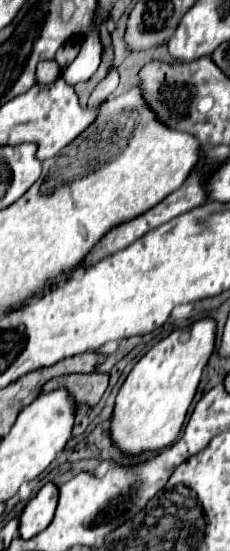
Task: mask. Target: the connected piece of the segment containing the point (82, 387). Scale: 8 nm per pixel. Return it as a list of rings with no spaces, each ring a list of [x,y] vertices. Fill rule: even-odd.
[[[93,372],[93,374],[69,374],[61,378],[53,378],[43,386],[43,392],[51,392],[57,388],[65,388],[77,406],[97,406],[103,392],[107,390],[109,374]]]

